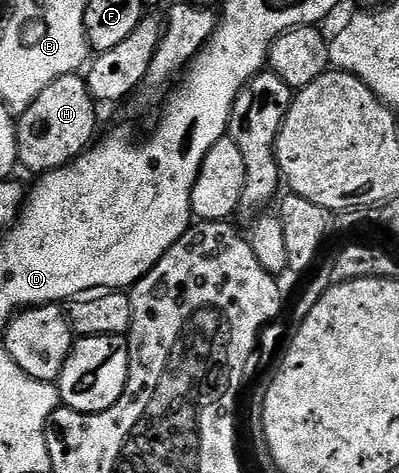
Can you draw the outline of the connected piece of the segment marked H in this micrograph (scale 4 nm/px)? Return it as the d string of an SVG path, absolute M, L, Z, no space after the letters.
M81 75L56 78L56 82L44 86L36 102L23 110L16 120L19 165L34 172L33 174L51 172L70 165L91 147L95 139L94 131L98 128L97 110L99 111L96 102Z

